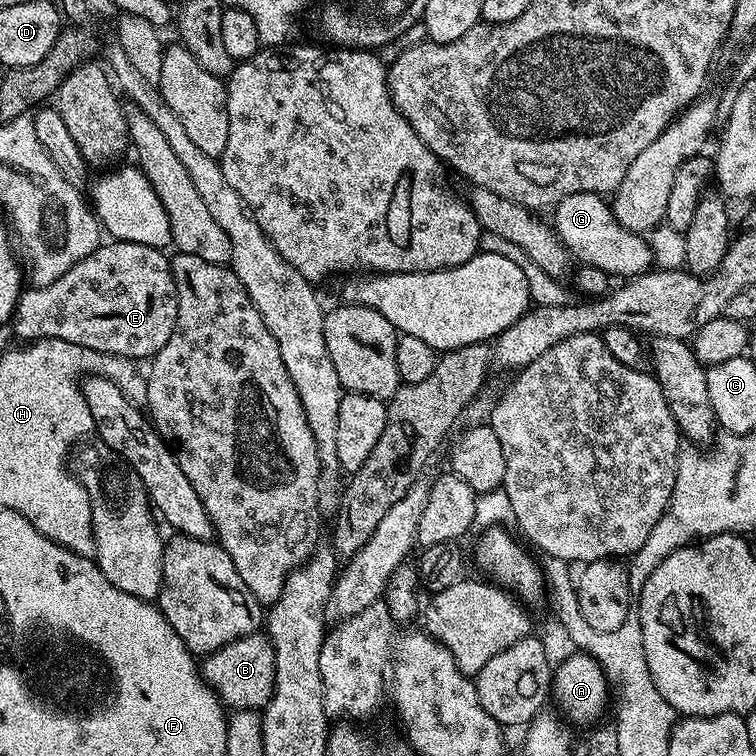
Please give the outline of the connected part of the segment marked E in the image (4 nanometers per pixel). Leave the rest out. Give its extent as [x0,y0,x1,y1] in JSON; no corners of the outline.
[10,240,178,362]

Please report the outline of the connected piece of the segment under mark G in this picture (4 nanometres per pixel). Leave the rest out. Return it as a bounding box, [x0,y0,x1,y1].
[553,191,653,278]

